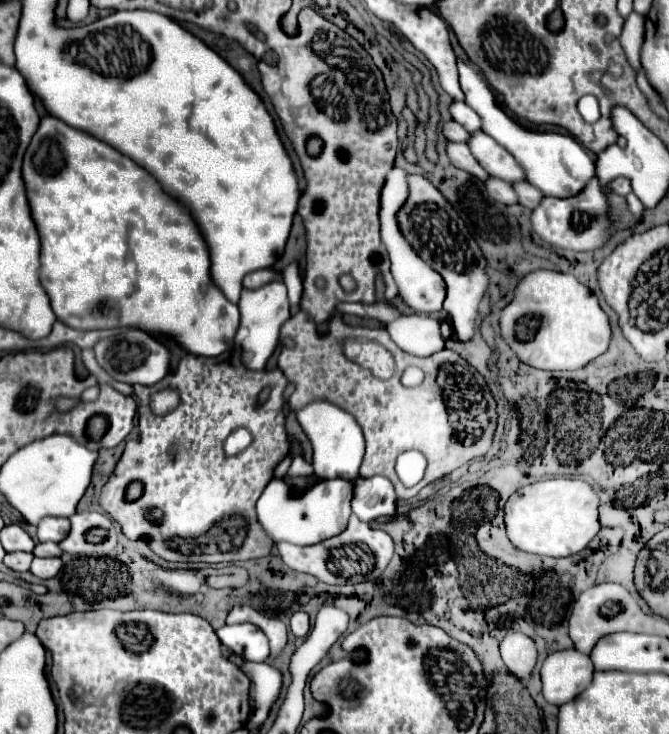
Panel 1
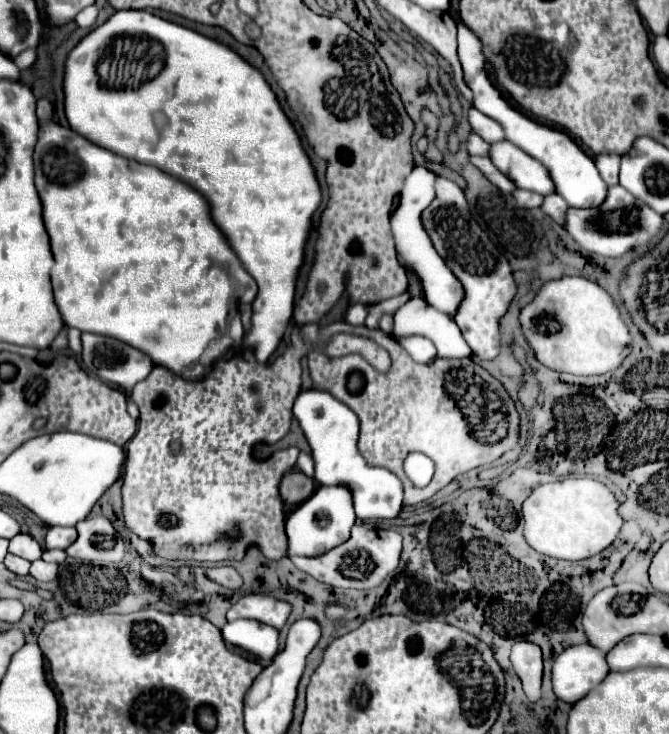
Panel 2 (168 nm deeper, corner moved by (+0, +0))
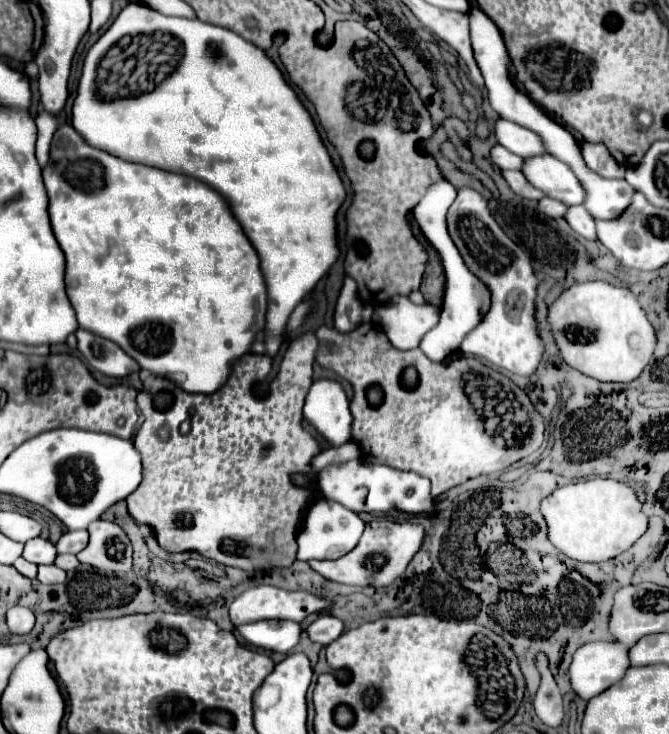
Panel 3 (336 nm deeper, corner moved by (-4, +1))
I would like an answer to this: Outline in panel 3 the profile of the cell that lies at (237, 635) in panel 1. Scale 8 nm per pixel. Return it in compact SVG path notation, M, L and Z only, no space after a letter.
M264 620L238 626L238 632L258 648L286 654L300 642L302 624L290 620Z

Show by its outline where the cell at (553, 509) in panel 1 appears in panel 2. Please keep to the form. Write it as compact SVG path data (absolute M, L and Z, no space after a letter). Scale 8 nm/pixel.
M554 481L536 487L522 505L526 543L548 557L578 561L606 549L622 527L618 501L600 481Z

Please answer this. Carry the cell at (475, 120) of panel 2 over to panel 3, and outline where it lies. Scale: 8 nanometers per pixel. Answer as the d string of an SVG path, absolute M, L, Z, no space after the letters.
M498 120L494 124L494 134L504 148L508 148L512 154L516 154L520 158L532 158L532 156L548 154L546 146L538 134L534 134L532 130L522 128L514 122Z

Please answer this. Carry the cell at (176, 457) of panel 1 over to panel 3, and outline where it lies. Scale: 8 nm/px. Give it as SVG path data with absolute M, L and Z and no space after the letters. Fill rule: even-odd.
M312 332L296 338L286 350L276 378L268 378L272 370L270 356L258 356L252 352L244 354L234 364L228 382L214 394L186 394L166 378L140 370L142 390L138 392L138 408L144 414L144 424L134 438L134 444L142 454L144 480L126 502L132 518L148 524L164 550L200 552L206 558L226 566L238 566L246 572L288 568L294 564L298 550L296 530L314 488L298 488L290 482L290 476L304 474L312 480L318 478L312 468L312 458L320 454L320 444L302 426L302 406L312 384L316 350L318 338ZM156 392L172 394L172 404L164 410L156 410L152 402L152 394ZM182 422L190 422L188 434L180 432ZM158 430L166 430L166 438L160 438Z

